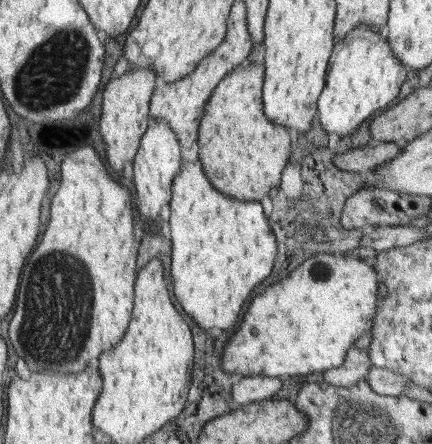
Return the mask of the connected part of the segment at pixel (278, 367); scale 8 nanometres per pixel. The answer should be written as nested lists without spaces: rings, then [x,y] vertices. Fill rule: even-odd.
[[[316,254],[305,260],[289,276],[267,287],[261,295],[251,300],[247,309],[247,319],[235,335],[225,335],[221,340],[223,369],[227,373],[237,373],[239,377],[267,376],[289,378],[292,375],[309,377],[312,373],[324,372],[339,367],[346,361],[348,350],[355,341],[369,332],[374,325],[374,315],[378,313],[377,293],[379,275],[372,262],[362,260],[355,254]]]

